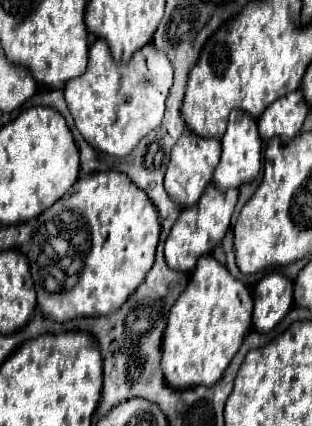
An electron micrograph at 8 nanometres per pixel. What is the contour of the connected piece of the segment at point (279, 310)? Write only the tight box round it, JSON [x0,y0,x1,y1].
[252,272,292,332]

